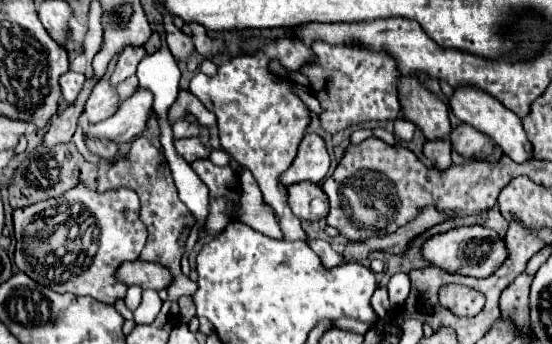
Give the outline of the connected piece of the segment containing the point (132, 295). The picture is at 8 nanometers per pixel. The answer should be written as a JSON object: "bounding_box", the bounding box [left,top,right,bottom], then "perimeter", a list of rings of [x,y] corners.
{"bounding_box":[124,286,142,312],"perimeter":[[[130,286],[126,292],[126,298],[124,298],[128,310],[134,312],[141,302],[141,297],[142,288],[138,288],[138,286]]]}

